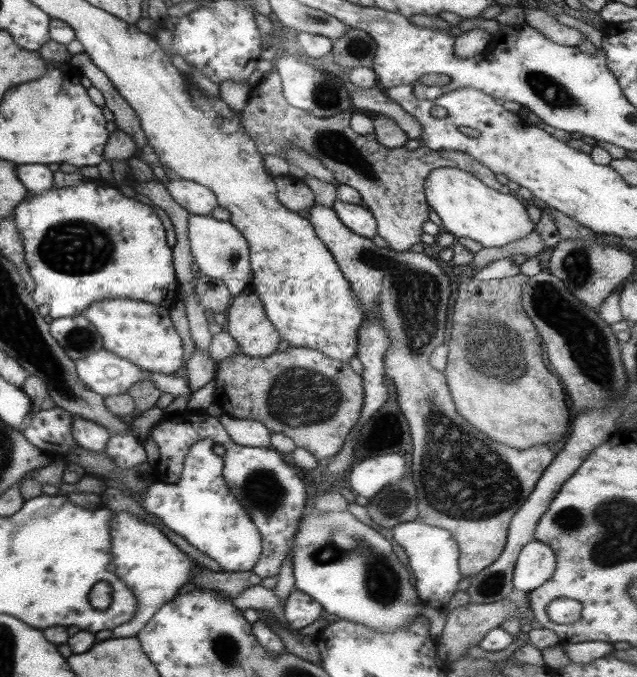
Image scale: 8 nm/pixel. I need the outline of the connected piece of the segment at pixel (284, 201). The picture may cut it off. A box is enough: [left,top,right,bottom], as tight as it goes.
[272,174,315,212]

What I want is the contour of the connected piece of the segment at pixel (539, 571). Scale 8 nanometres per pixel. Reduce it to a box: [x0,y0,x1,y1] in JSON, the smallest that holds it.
[512,539,556,593]

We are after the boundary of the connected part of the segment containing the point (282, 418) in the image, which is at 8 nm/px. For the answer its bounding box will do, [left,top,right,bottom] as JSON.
[212,346,363,459]

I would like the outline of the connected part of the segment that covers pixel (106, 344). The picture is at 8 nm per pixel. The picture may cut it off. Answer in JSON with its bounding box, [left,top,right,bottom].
[81,297,182,375]

